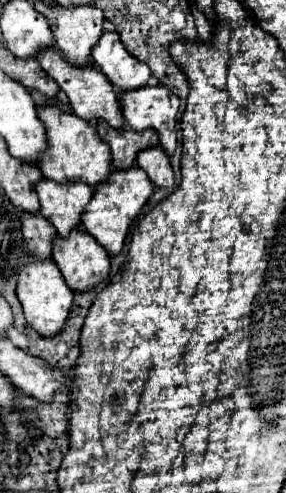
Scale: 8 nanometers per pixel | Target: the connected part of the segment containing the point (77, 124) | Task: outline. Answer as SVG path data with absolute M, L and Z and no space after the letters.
M43 107L39 109L39 119L45 123L49 149L37 161L45 179L53 179L57 183L71 183L81 181L91 187L103 183L111 175L111 149L105 141L99 139L95 127L87 121L81 121L77 115L63 113L57 107Z

